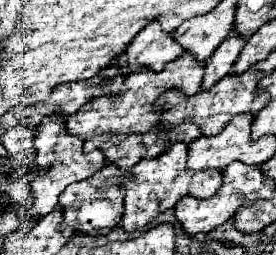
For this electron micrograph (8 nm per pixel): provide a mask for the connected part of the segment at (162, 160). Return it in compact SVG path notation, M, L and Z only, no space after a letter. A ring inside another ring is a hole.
M174 144L174 148L168 148L162 156L154 160L142 160L134 168L130 168L132 178L124 180L126 198L124 198L124 216L122 216L122 228L126 232L134 232L144 228L152 218L156 218L160 212L174 208L176 202L184 196L194 198L210 198L216 194L216 190L222 184L222 172L218 170L202 170L194 172L186 168L186 144Z

